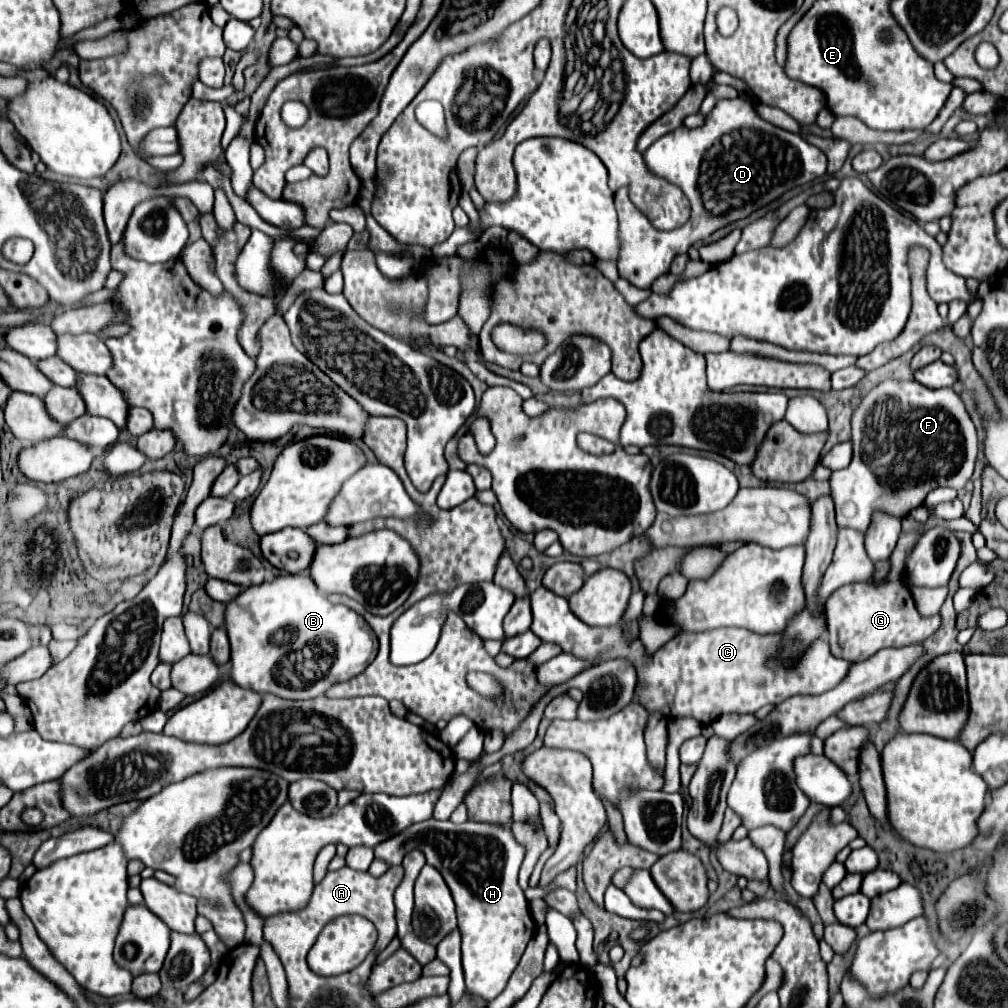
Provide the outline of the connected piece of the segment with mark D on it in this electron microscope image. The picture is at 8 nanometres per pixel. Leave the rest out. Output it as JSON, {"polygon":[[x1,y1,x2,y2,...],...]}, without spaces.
{"polygon":[[742,96,718,100,702,128,680,126,676,132,656,140,644,152,644,160,656,174,684,192,692,212,684,226,664,232,652,226,648,216,630,202,628,190,616,192,614,200,620,220,620,238,624,238,618,272,620,278,626,278,636,288,650,288,656,278,668,272,674,256,688,252,690,246,706,240,716,230,748,218,794,186,824,176,828,164,826,154,808,144,800,134,782,130,758,118,754,104]]}

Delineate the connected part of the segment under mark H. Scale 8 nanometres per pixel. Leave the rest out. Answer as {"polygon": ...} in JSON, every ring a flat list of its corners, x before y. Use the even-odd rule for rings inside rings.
{"polygon":[[424,820,420,824,410,826,404,834,390,838,374,848,376,858,384,860,388,866,400,866,402,858,410,850,422,850,426,854,426,862,434,866,446,880,458,910,458,930,462,934,462,966,466,976,466,990,486,1002,494,1000,508,984,514,968,518,966,528,942,536,934,536,922,530,914,528,900,518,886,518,870,522,866,526,848,514,838,512,822,494,824,494,822,474,822,468,820,464,824,454,824,452,820]]}

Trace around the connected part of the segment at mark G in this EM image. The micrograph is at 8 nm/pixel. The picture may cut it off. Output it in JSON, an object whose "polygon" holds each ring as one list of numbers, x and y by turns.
{"polygon":[[900,534,896,550,892,552,892,570,888,574,888,582,884,586,868,586,868,584,846,584,838,588,826,602,827,630,832,654,844,658,848,662,860,662,870,658,882,648,890,646,908,646,912,642,922,642,930,638,942,624,942,616,922,616,908,594,906,584,902,582,902,566,904,554,908,554,908,546,916,542,920,534]]}

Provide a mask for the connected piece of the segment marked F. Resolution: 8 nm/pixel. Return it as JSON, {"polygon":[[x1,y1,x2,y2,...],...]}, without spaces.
{"polygon":[[888,380,870,390,870,394,862,400,852,416,852,444,854,458,848,468,832,472,830,488,836,500,838,526,854,528,858,532,868,530,876,510,902,518,910,510,924,504,926,494,938,486,962,490,972,478,978,456,978,432,960,396,952,388,930,390,916,380]]}

